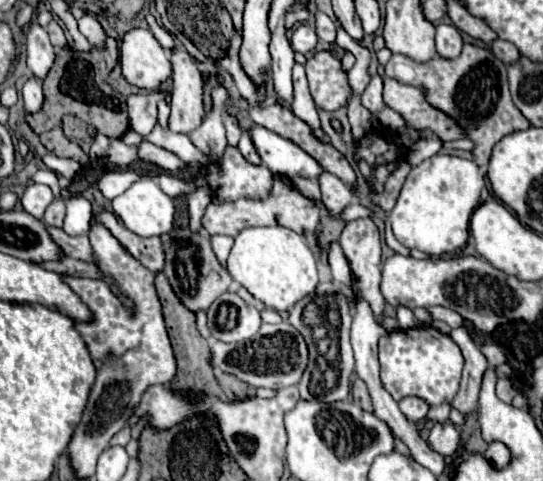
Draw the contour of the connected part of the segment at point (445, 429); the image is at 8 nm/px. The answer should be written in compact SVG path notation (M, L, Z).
M436 423L430 431L430 447L442 457L454 457L462 445L460 431L450 423Z

